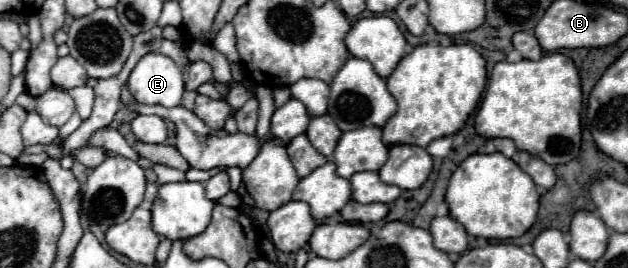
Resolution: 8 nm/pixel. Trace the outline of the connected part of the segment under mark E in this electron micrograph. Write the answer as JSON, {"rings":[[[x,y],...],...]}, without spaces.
{"rings":[[[161,53],[145,55],[127,79],[127,87],[137,103],[175,107],[183,101],[185,85],[181,69],[171,57]]]}

